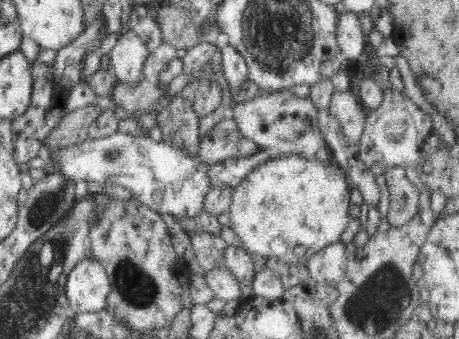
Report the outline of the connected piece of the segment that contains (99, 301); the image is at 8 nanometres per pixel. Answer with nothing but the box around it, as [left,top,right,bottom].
[65,257,111,313]

